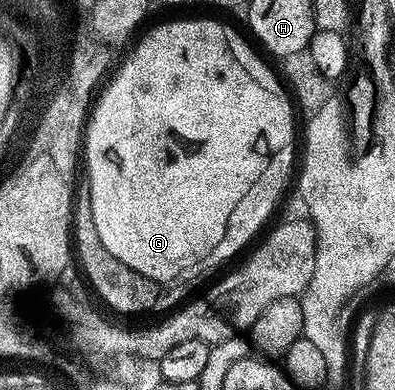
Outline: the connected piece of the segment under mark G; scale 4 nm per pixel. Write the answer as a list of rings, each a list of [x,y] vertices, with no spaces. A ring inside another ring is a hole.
[[[171,19],[168,23],[159,23],[140,37],[139,44],[131,51],[131,56],[120,65],[119,72],[104,89],[103,96],[99,95],[94,100],[93,110],[86,121],[85,181],[91,187],[91,208],[93,221],[97,225],[97,237],[101,237],[101,245],[105,245],[105,249],[109,249],[113,257],[123,261],[129,269],[144,274],[160,285],[170,284],[176,271],[182,270],[183,266],[190,266],[200,255],[207,254],[207,251],[215,246],[216,240],[219,240],[223,233],[224,220],[227,220],[228,212],[251,182],[254,182],[263,166],[266,166],[270,151],[278,150],[278,147],[286,143],[287,138],[296,134],[297,111],[293,106],[292,96],[267,95],[263,87],[255,87],[255,83],[275,83],[280,80],[280,76],[271,71],[270,65],[266,63],[268,60],[250,42],[248,43],[229,24],[222,23],[219,19]]]

